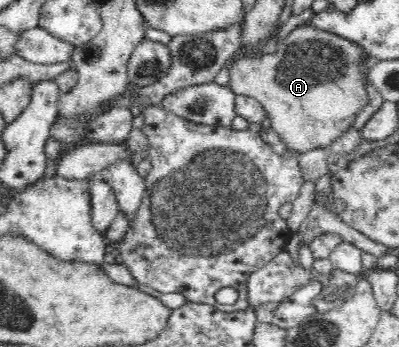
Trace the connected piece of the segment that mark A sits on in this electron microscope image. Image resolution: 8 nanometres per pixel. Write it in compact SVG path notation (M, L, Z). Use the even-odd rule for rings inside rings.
M308 23L292 30L276 47L272 54L237 60L230 70L231 90L256 98L263 105L288 153L330 147L369 104L365 86L370 68L365 62L371 56L357 43Z

